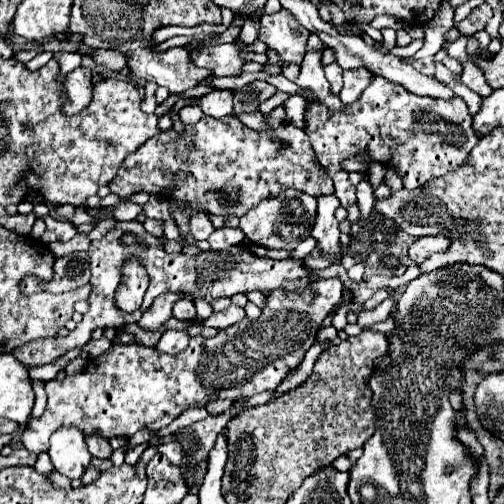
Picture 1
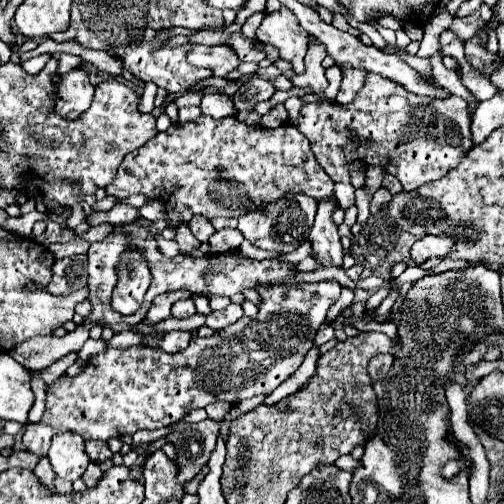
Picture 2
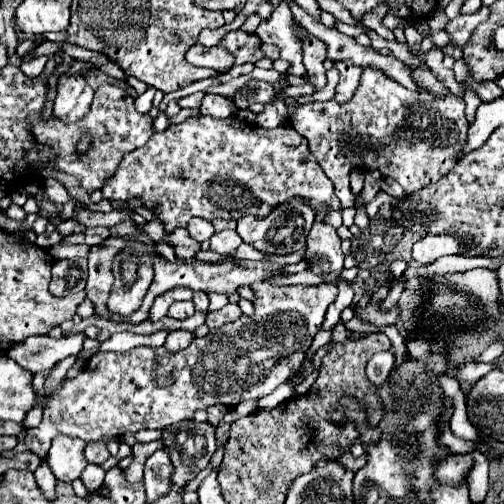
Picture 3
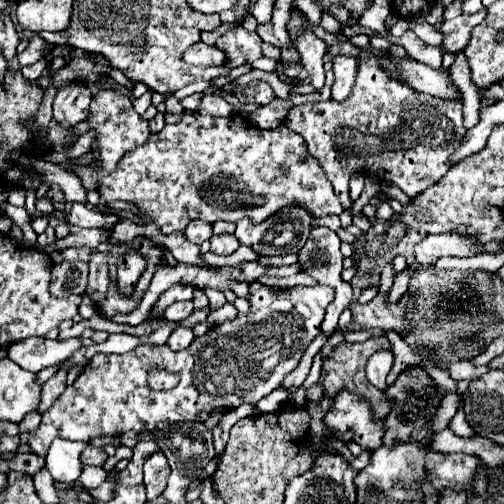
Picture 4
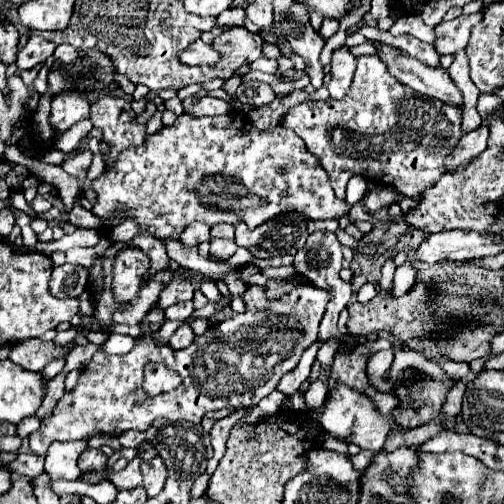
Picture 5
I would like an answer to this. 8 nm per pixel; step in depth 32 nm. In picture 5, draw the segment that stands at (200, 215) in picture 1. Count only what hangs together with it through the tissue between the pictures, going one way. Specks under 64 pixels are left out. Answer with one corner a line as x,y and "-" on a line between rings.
192,222
184,232
182,232
182,242
186,246
198,246
206,240
210,240
210,226
204,222

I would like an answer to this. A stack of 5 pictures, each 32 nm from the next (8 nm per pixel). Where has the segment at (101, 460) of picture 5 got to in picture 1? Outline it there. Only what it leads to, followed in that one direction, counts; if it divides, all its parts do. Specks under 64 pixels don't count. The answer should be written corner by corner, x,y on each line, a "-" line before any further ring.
90,434
86,438
88,442
88,450
92,456
98,456
98,458
110,458
112,454
112,446
110,446
110,440
106,440
104,436
98,436
98,434

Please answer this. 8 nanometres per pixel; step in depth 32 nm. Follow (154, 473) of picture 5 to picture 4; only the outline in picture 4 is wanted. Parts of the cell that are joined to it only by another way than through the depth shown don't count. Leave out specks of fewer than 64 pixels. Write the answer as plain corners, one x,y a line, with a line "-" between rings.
158,450
144,462
144,486
148,492
148,500
156,500
164,492
168,484
168,460

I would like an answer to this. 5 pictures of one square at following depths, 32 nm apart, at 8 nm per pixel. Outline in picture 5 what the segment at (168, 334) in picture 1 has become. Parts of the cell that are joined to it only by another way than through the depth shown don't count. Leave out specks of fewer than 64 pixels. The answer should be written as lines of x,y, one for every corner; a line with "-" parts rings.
182,324
182,326
172,334
172,338
168,340
168,344
170,344
172,350
182,350
182,348
188,348
188,346
192,344
192,340
194,340
192,328
190,328
188,324

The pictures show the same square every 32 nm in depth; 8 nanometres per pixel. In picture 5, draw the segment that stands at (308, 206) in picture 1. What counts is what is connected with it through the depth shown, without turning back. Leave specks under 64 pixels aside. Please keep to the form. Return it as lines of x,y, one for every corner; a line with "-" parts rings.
282,212
254,230
240,222
236,224
236,242
256,258
296,254
308,240
308,222
300,212

